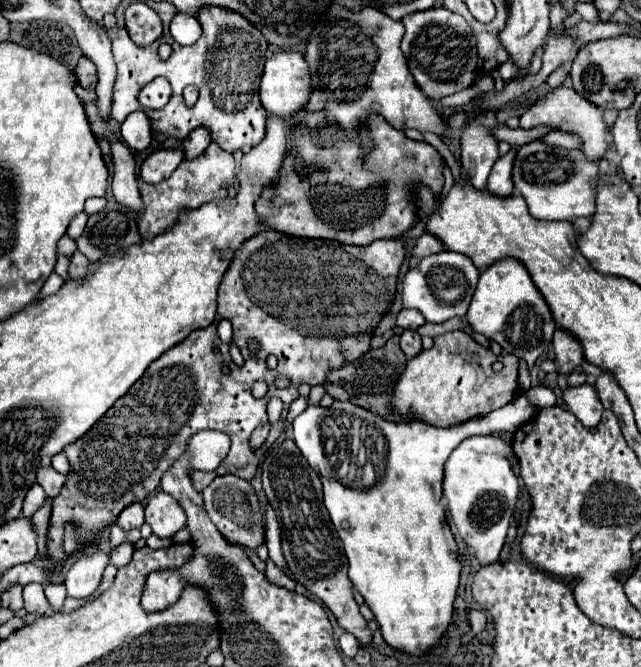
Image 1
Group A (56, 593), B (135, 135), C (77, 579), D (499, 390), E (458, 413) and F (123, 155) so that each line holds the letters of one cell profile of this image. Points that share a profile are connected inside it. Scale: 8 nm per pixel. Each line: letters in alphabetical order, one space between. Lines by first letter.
A
B
C
D E
F

